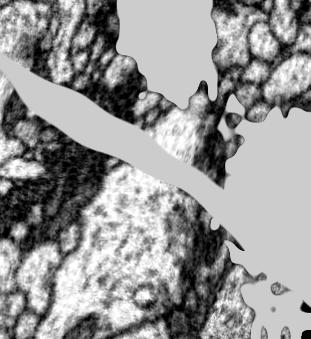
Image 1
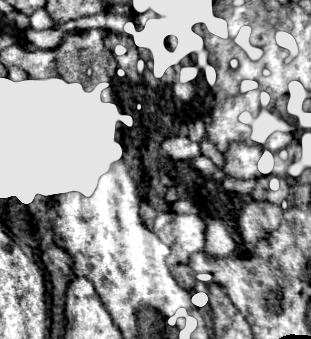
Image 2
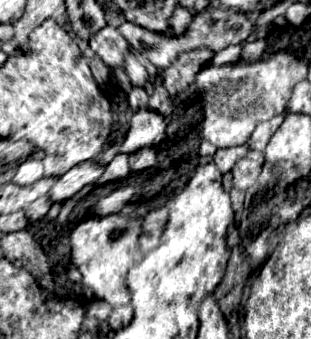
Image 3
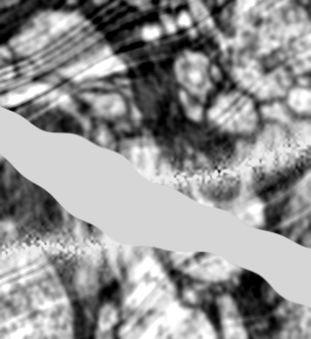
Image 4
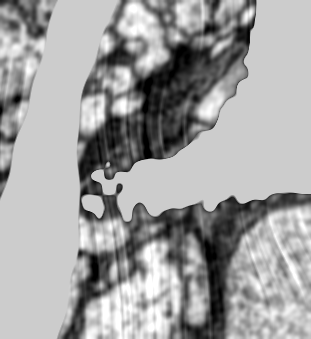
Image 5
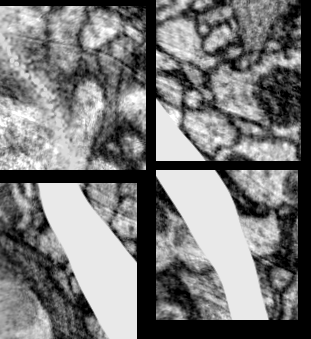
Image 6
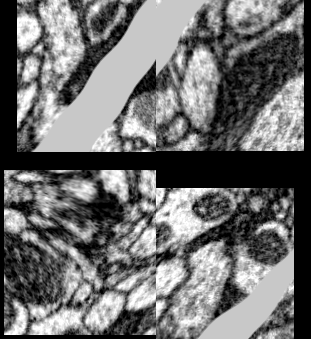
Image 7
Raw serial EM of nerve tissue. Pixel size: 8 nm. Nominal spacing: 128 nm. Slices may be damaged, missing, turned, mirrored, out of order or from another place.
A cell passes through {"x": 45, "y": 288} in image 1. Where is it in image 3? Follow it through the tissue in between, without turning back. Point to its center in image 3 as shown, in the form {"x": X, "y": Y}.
{"x": 102, "y": 251}

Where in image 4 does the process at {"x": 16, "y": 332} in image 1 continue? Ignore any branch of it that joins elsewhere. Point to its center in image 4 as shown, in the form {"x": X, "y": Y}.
{"x": 189, "y": 294}

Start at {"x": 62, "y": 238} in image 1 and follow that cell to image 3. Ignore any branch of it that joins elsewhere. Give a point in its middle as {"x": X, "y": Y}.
{"x": 152, "y": 227}

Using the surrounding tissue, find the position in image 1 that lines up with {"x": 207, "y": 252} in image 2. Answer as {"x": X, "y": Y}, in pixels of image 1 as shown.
{"x": 12, "y": 287}

